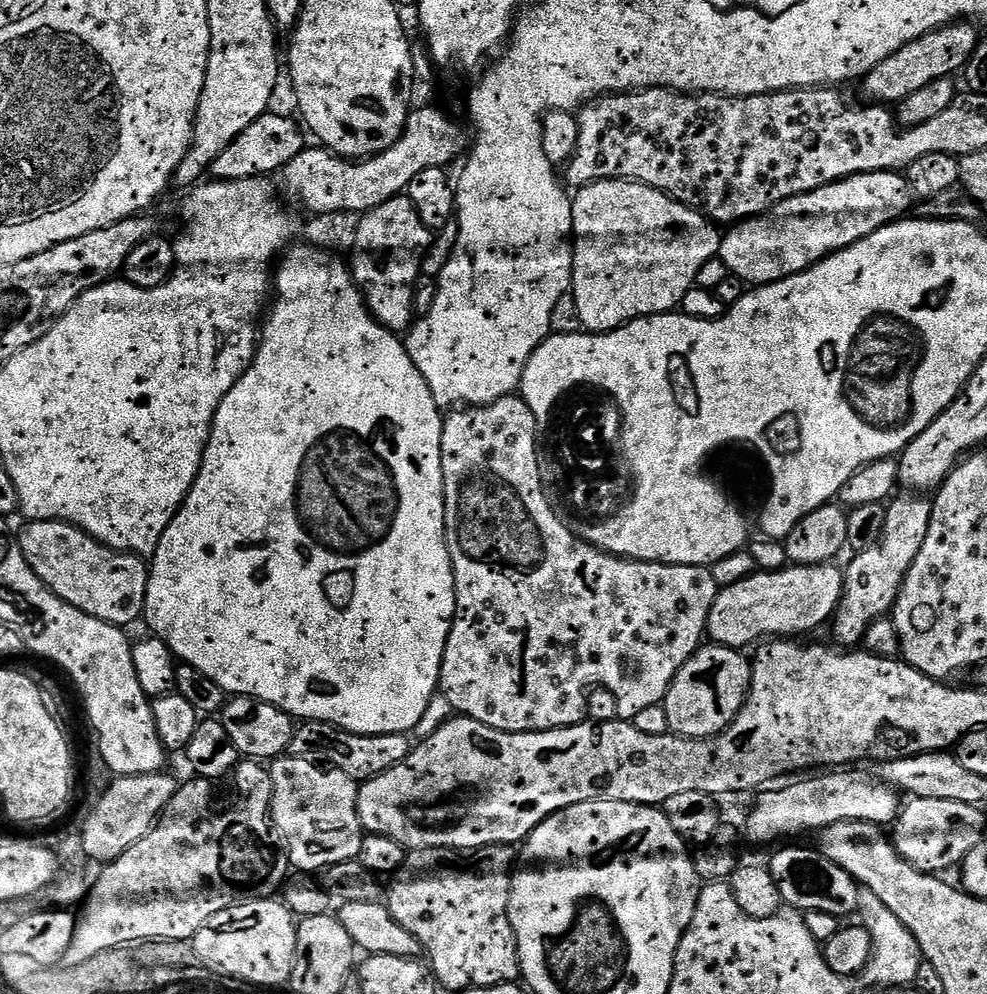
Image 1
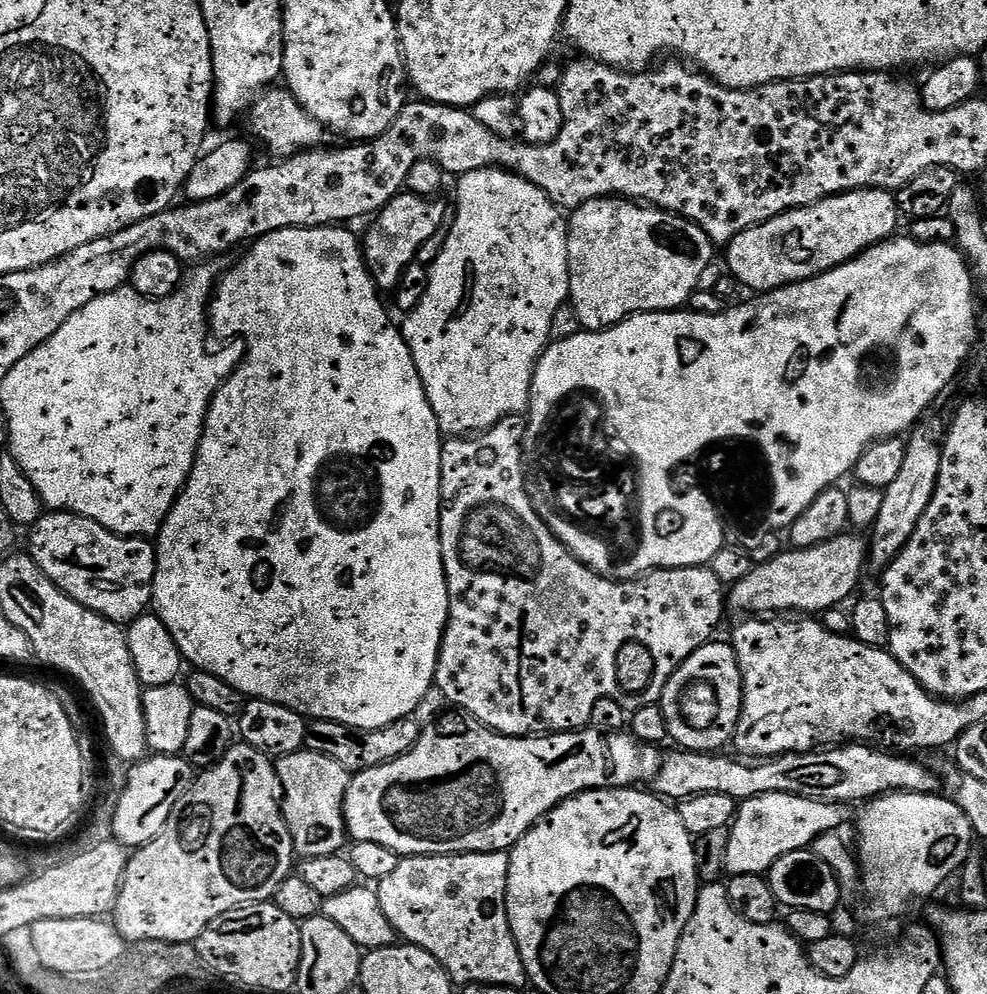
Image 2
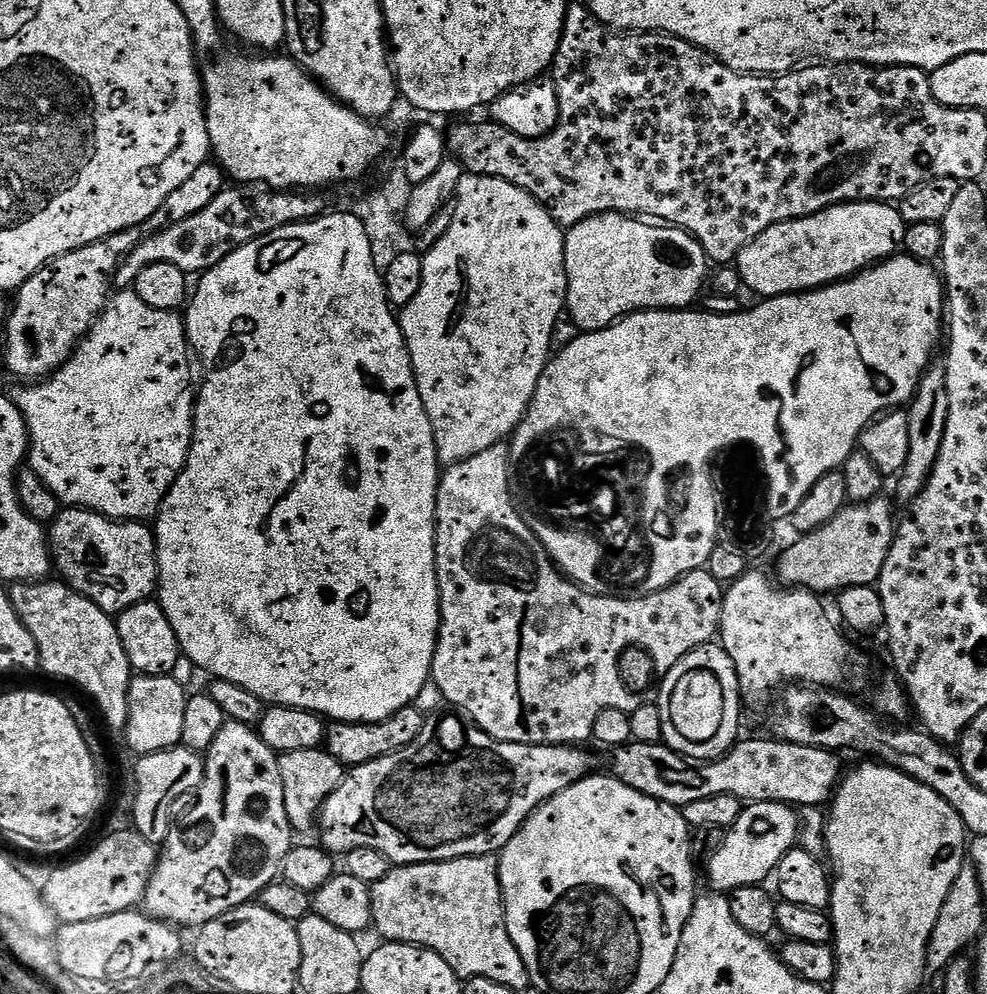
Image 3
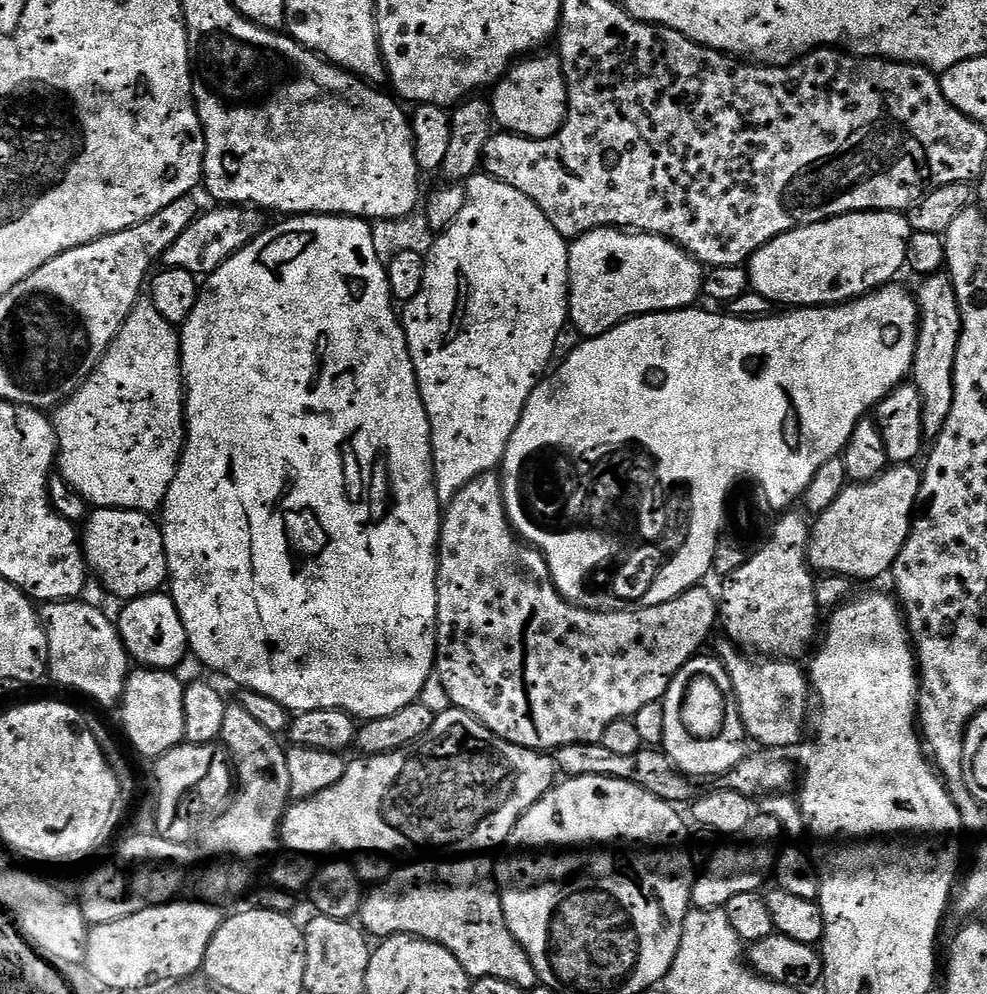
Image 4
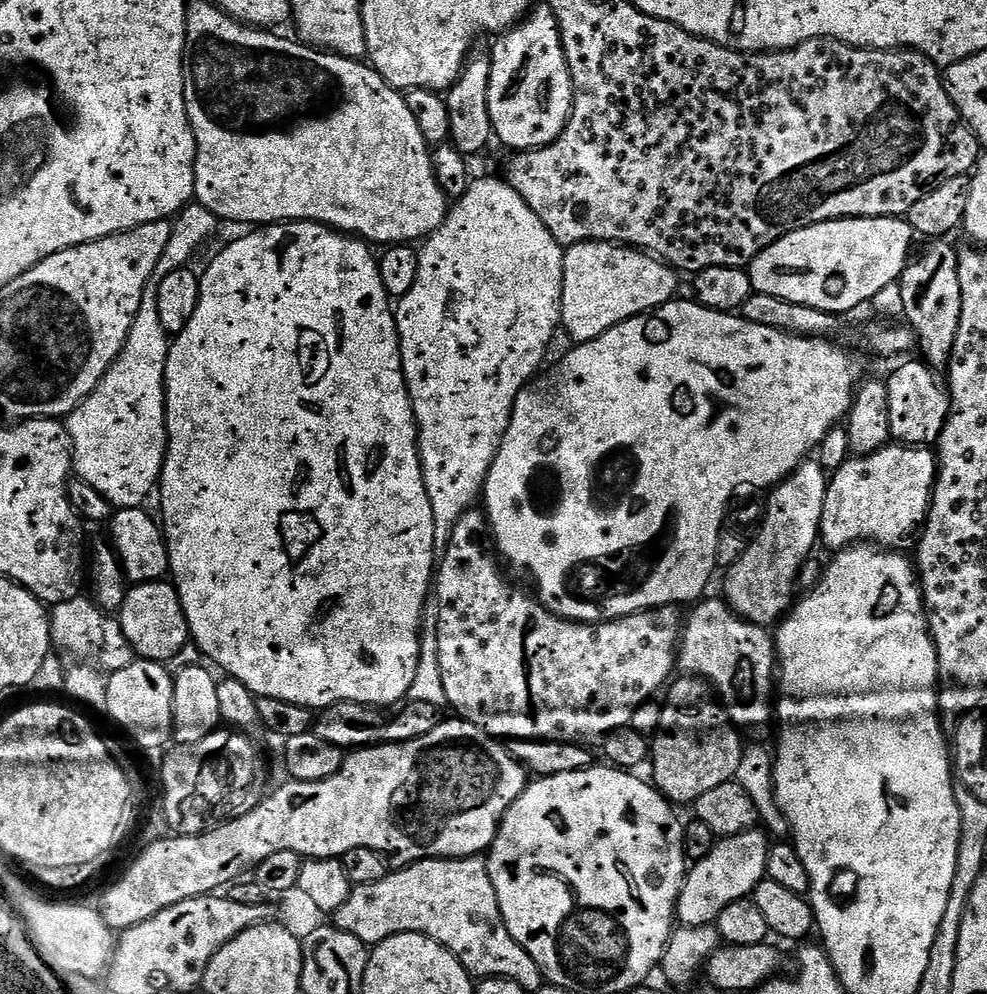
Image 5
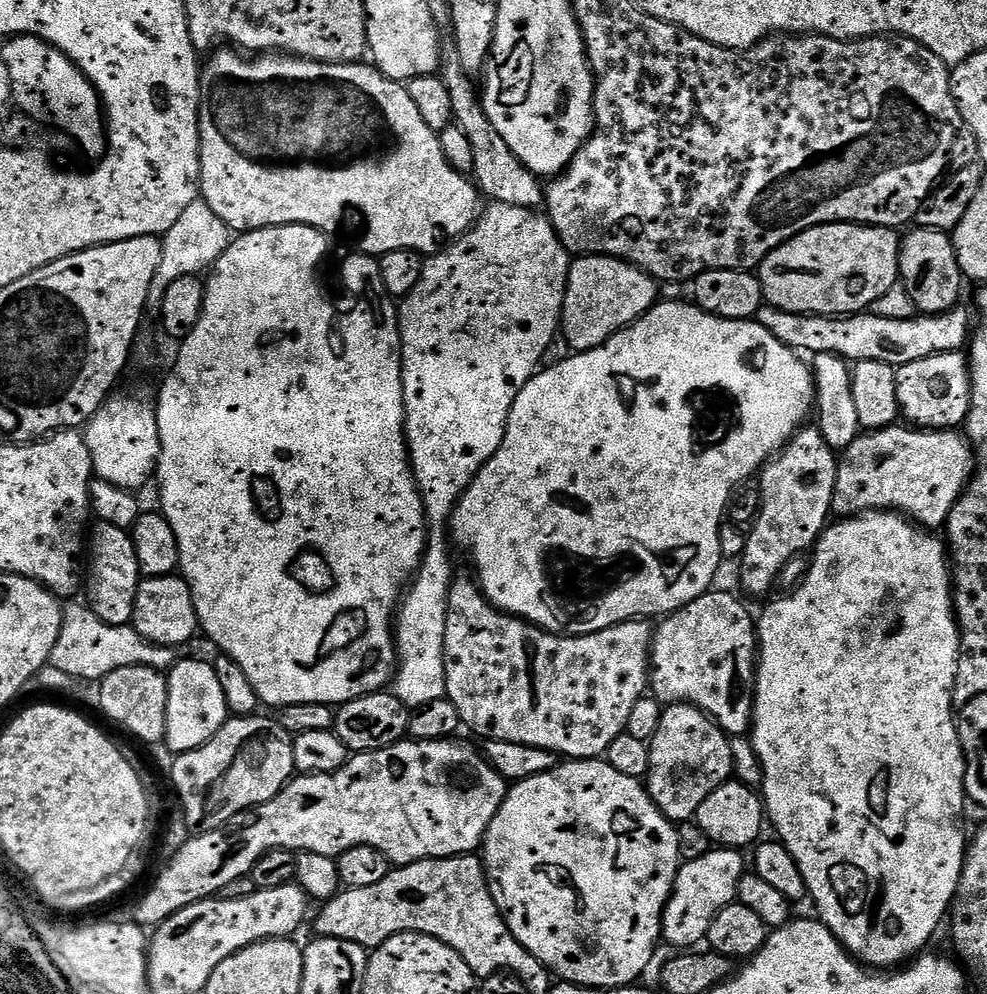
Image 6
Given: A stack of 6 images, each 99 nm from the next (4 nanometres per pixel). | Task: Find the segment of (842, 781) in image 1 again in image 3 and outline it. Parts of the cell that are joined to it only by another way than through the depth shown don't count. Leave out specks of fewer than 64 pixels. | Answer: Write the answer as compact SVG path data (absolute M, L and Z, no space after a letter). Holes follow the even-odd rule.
M762 802L761 804L749 803L741 811L740 817L732 824L732 827L724 833L722 850L714 854L714 858L706 865L708 880L713 884L715 891L720 894L730 894L736 888L750 886L751 884L763 885L764 879L771 877L782 858L792 848L797 847L800 834L800 818L795 807L779 804L778 802Z

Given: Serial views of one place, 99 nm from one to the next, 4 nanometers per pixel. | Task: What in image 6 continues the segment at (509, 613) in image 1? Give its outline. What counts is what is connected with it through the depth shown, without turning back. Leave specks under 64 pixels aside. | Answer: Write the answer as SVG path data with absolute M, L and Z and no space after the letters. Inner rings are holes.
M456 578L450 586L444 643L447 697L458 706L461 725L473 728L484 740L538 746L573 760L603 757L610 742L627 729L638 698L649 691L653 625L641 618L585 636L545 632L488 603L479 587L469 580Z

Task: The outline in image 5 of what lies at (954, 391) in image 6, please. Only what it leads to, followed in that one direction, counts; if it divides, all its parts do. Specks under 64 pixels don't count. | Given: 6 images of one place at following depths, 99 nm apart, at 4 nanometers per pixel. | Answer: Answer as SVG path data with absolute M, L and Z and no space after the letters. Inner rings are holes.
M923 359L903 361L892 376L887 377L890 390L890 430L892 440L907 444L910 448L926 448L935 445L952 413L952 393L949 392L945 377Z

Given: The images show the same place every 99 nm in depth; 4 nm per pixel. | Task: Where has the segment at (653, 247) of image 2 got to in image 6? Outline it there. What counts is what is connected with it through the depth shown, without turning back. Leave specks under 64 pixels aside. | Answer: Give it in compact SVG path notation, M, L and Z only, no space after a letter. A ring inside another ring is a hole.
M581 255L571 261L568 269L568 285L564 295L564 306L560 309L560 328L566 342L572 347L573 353L585 352L591 348L602 346L613 336L640 316L645 316L652 305L657 303L657 281L649 276L643 268L629 264L627 260L618 260L615 256L589 256Z

